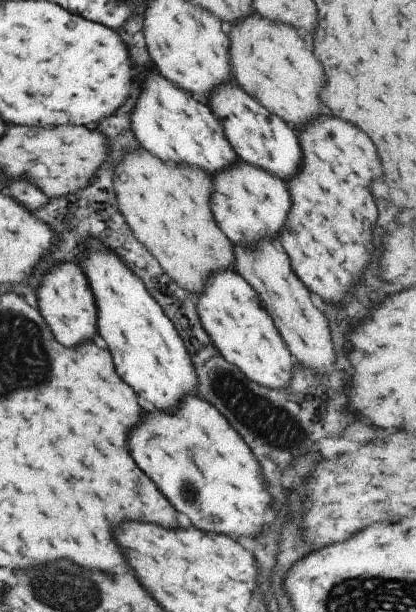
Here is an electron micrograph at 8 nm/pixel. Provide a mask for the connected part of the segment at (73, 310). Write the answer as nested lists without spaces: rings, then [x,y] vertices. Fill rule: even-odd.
[[[67,262],[61,263],[59,269],[55,267],[45,277],[43,285],[37,291],[37,297],[39,297],[39,307],[41,307],[39,311],[61,345],[65,347],[81,345],[85,341],[91,341],[97,335],[98,311],[95,307],[95,297],[89,287],[87,277],[77,265]]]

